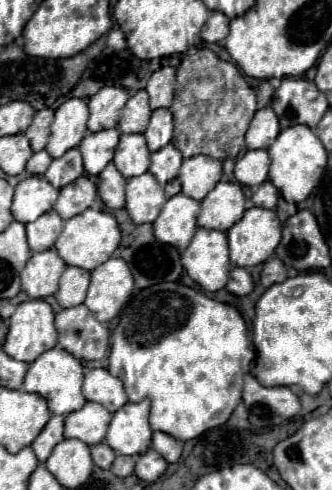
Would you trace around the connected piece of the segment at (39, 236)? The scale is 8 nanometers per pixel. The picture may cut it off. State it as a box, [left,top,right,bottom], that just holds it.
[27,210,63,252]

